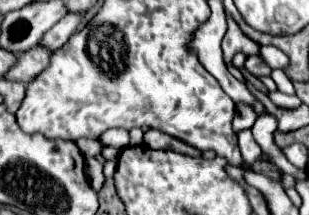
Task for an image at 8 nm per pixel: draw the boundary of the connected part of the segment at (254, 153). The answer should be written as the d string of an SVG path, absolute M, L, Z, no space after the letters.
M240 130L238 132L238 146L240 146L240 154L244 158L244 162L252 164L256 160L260 160L260 146L256 144L256 140L252 138L252 132L250 130Z

